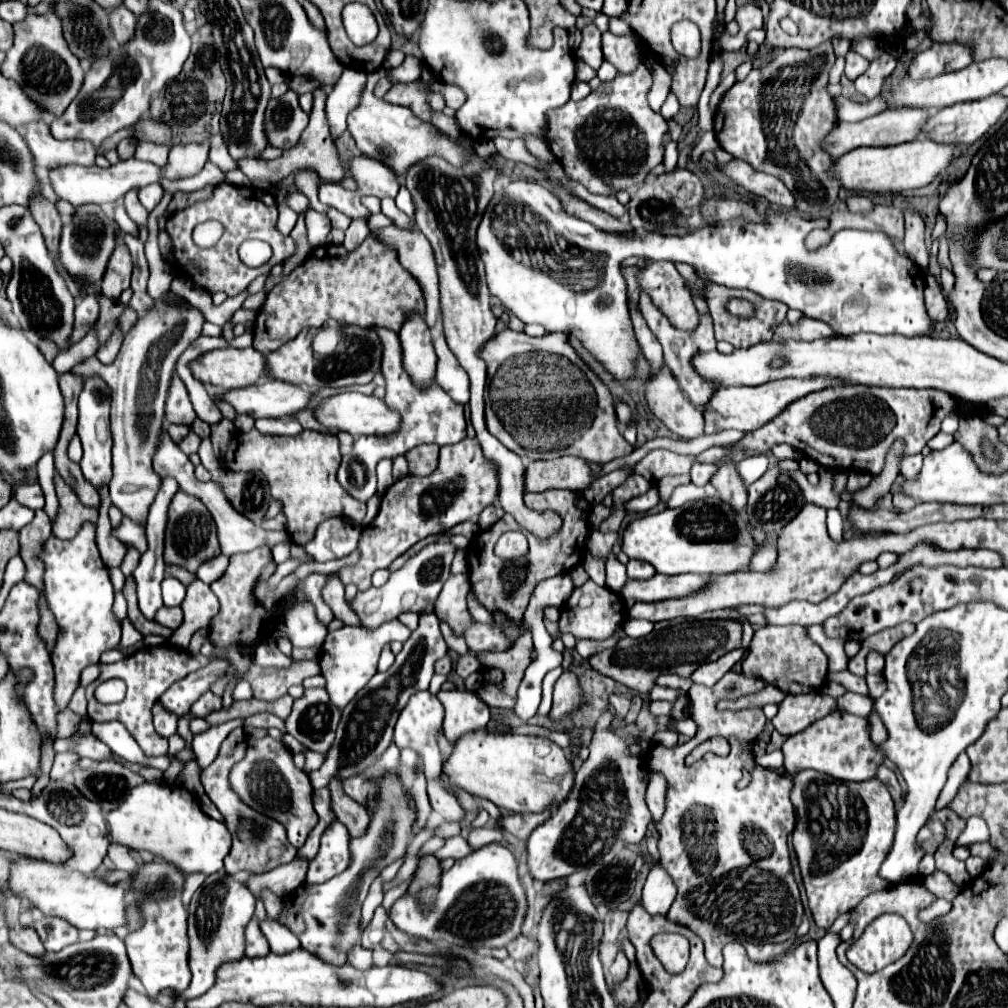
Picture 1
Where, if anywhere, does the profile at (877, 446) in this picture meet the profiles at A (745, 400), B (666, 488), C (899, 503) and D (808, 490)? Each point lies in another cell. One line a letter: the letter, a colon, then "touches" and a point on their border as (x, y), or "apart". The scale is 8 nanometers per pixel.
A: touches (791, 402)
B: touches (672, 475)
C: apart
D: touches (827, 468)

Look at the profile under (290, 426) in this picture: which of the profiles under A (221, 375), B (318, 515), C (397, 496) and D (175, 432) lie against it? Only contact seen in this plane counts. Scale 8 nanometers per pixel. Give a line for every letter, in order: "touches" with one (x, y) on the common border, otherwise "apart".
A: apart
B: touches (276, 435)
C: apart
D: apart

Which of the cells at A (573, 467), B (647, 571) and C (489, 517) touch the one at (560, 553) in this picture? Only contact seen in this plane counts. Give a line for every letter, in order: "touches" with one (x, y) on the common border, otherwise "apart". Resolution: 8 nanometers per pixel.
A: touches (554, 489)
B: apart
C: touches (494, 523)

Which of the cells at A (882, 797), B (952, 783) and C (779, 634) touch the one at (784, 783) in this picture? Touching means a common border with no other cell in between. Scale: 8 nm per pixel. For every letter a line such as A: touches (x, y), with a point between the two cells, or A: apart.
A: touches (792, 805)
B: apart
C: touches (755, 677)

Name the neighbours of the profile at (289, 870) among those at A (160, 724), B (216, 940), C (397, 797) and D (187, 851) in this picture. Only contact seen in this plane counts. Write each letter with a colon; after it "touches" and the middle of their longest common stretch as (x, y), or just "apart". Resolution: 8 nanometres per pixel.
A: apart
B: touches (251, 891)
C: touches (293, 890)
D: apart

